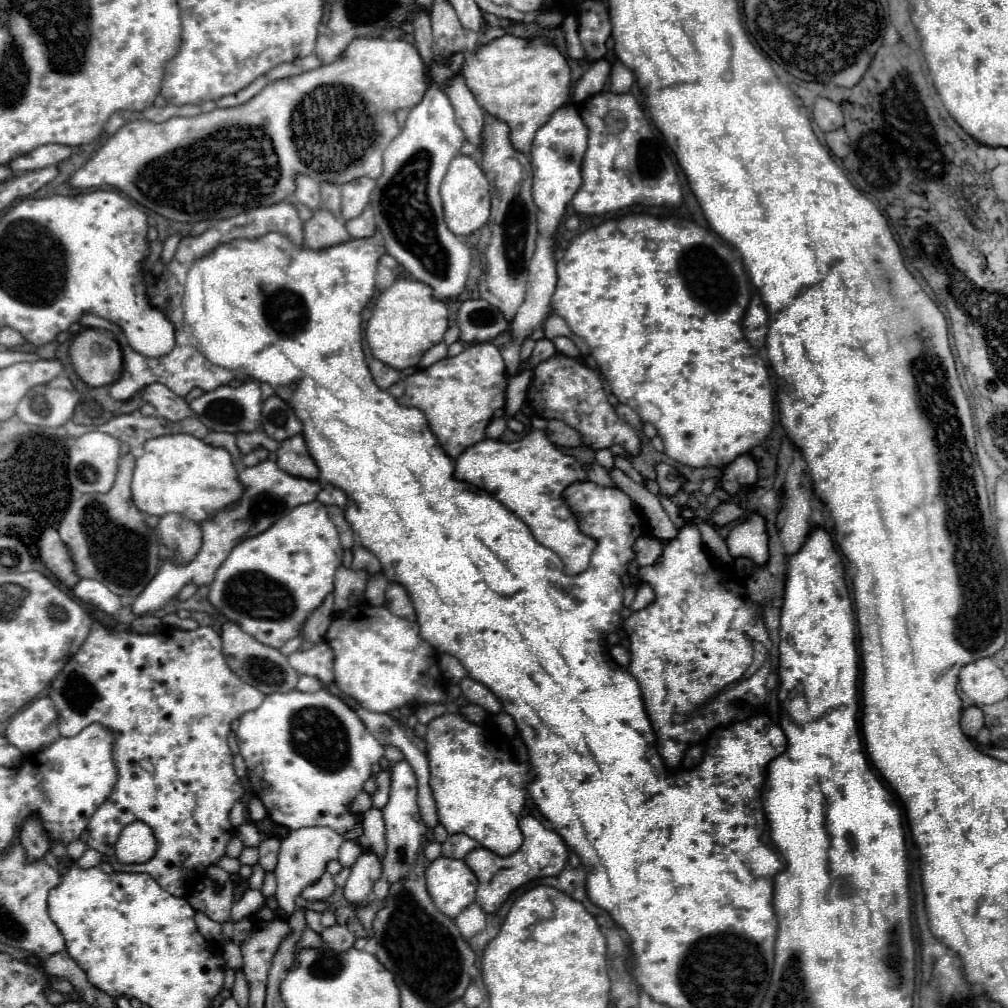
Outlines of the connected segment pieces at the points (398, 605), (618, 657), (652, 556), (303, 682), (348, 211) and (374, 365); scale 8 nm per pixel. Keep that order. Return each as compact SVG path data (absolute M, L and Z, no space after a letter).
M390 584L388 590L386 590L386 600L388 602L388 610L400 618L406 618L406 620L416 620L416 614L414 614L414 608L412 608L412 602L406 594L406 590L400 586L400 584Z
M612 646L612 648L610 648L610 656L612 656L622 668L626 668L628 662L630 662L630 652L628 652L624 646Z
M640 536L634 542L634 554L638 566L650 566L662 556L662 542L654 536Z
M300 676L298 686L296 686L296 690L300 690L300 692L318 692L318 690L324 690L324 688L326 686L312 676Z
M358 178L342 186L342 218L352 220L364 212L370 202L370 194L376 186L372 178Z
M372 360L370 362L370 372L374 376L374 382L382 388L382 390L388 390L398 378L400 378L400 372L380 360Z

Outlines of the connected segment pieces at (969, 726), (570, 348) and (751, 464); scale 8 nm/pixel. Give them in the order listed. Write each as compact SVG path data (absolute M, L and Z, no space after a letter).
M970 706L962 712L962 718L960 718L960 726L962 726L962 732L968 736L968 738L976 738L978 730L984 726L984 714L978 706Z
M566 336L554 338L554 346L556 346L556 350L560 350L564 356L570 356L570 358L580 358L580 350L578 350L578 346L576 346L570 338L566 338Z
M742 454L734 462L722 466L720 486L732 496L738 494L744 486L746 488L754 486L756 480L758 480L758 466L750 454Z

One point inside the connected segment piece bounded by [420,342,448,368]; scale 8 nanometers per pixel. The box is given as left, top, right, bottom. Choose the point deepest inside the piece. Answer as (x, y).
(438, 352)

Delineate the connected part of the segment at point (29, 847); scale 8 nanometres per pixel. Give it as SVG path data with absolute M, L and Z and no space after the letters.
M30 816L20 832L20 842L26 852L28 862L36 862L44 858L44 854L50 850L50 838L46 836L40 820L36 816Z

